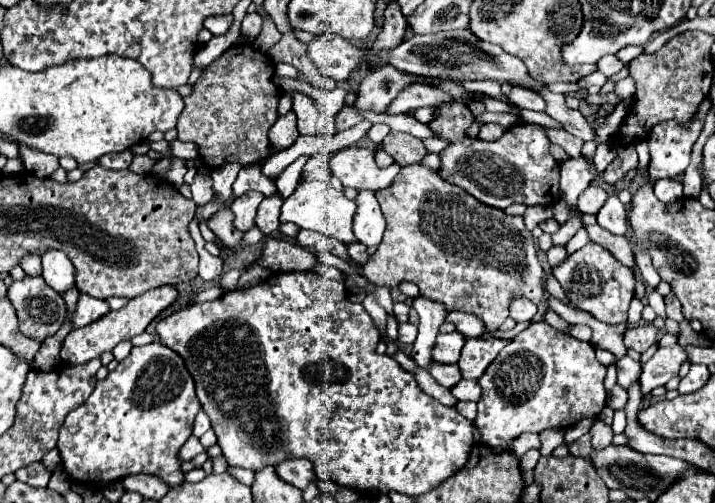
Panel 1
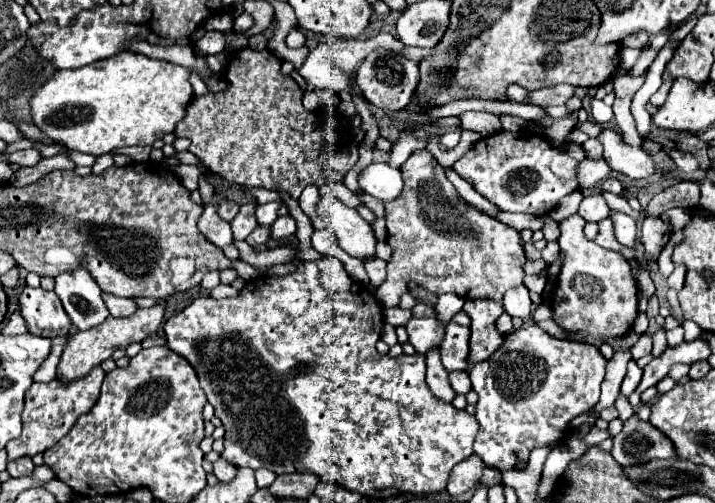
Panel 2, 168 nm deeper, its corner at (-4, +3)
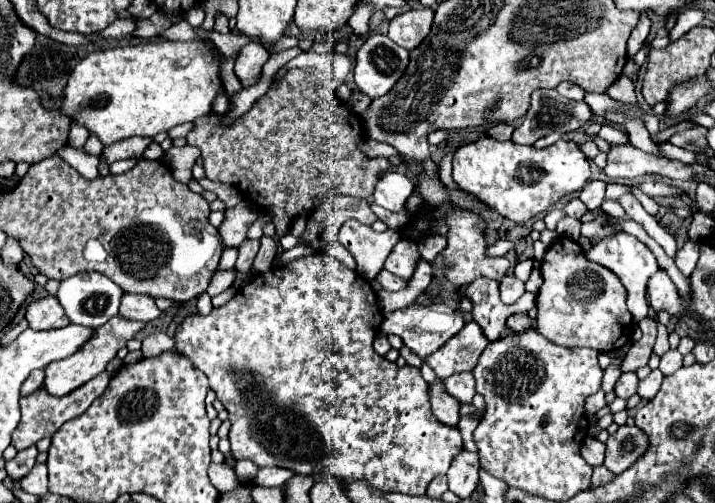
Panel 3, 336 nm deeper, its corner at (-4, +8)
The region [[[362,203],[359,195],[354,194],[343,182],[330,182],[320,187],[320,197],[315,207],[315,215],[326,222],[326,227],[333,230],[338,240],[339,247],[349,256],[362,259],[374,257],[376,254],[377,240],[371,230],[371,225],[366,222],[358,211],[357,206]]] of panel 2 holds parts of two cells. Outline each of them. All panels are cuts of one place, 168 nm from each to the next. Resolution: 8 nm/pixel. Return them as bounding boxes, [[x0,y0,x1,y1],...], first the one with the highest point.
[[320,182,362,208],[315,195,377,259]]

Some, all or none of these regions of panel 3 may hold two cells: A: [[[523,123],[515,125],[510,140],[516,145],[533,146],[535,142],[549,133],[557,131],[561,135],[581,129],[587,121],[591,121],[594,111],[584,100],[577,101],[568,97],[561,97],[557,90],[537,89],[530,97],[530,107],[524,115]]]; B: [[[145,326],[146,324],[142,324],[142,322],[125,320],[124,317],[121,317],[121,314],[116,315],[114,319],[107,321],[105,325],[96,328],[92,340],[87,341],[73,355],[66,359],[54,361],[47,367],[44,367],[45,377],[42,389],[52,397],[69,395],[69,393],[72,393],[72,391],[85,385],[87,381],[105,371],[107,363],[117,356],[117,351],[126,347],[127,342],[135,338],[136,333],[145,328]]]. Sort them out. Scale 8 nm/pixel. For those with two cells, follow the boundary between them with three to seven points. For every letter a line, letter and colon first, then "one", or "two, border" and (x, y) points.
A: one
B: one

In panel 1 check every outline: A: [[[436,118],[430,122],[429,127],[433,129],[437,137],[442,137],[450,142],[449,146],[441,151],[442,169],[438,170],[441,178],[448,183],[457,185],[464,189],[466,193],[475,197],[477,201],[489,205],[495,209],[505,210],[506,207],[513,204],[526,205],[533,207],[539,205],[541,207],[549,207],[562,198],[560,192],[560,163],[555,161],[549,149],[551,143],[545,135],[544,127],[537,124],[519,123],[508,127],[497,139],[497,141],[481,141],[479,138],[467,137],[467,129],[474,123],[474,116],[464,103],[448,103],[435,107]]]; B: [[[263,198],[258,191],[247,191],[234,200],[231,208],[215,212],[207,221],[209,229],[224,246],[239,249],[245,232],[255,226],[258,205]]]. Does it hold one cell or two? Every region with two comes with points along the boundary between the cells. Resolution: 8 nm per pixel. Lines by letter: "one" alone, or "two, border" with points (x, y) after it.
A: one
B: two, border (231, 208), (230, 211), (233, 214), (232, 225), (244, 233)

